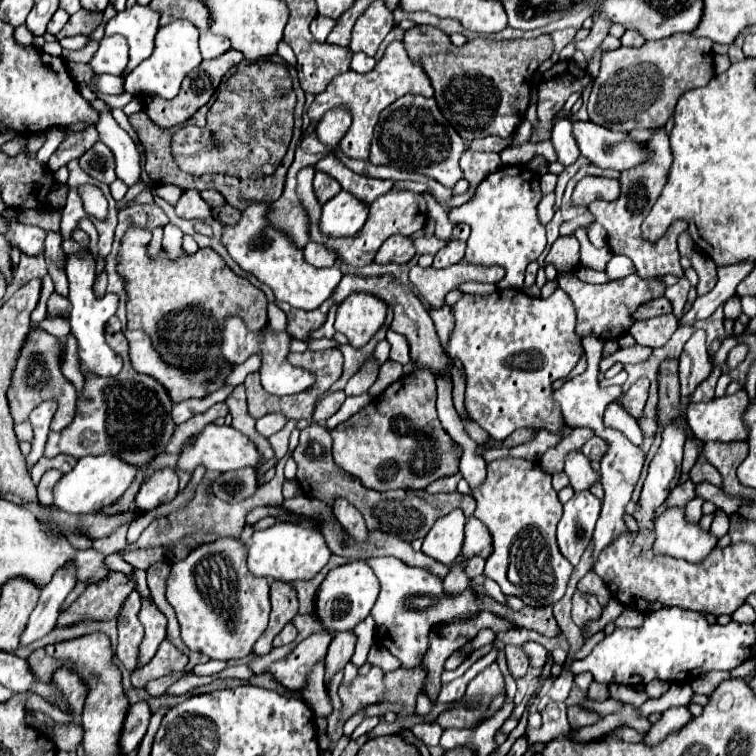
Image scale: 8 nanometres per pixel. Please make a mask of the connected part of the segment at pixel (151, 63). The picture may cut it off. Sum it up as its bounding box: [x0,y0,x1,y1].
[124,21,202,99]

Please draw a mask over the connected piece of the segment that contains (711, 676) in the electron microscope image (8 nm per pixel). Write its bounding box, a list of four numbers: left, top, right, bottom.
[690,671,730,695]

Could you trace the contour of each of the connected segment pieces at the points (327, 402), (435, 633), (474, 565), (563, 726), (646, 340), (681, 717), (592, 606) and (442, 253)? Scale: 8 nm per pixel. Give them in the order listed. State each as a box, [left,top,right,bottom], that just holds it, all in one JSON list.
[[314,391,346,423],[422,611,514,701],[464,557,484,579],[526,703,572,743],[630,313,678,347],[644,707,692,745],[572,589,602,627],[434,241,466,269]]

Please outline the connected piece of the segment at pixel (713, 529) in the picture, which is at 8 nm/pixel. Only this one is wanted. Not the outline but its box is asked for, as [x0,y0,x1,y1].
[709,508,730,539]

